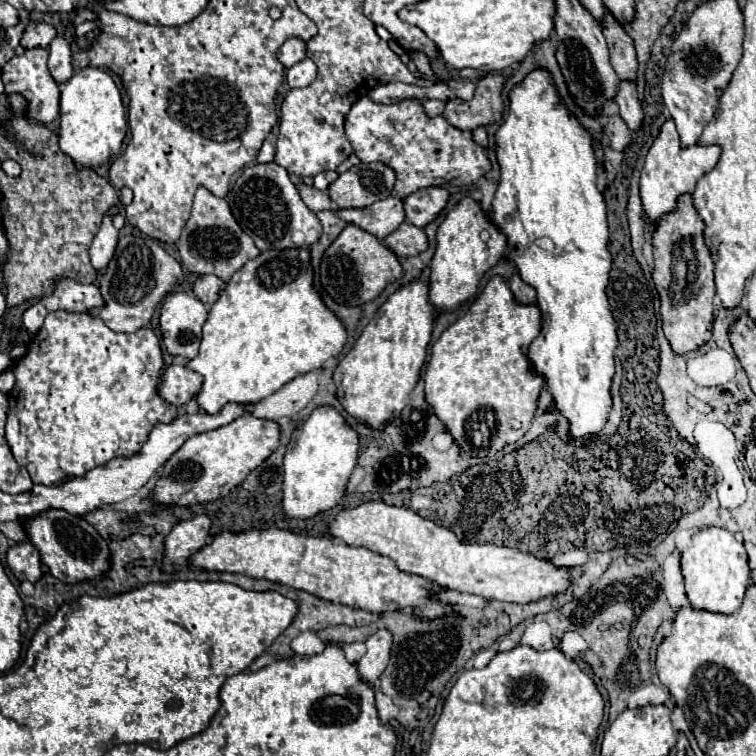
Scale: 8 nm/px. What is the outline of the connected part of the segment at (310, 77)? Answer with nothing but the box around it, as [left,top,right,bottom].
[287,59,317,89]

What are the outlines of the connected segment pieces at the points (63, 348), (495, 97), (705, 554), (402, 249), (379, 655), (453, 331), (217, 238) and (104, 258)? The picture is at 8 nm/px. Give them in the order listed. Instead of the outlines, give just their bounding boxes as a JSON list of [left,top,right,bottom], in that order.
[[5,311,177,485],[443,75,503,131],[681,527,751,613],[381,223,427,257],[357,627,393,685],[425,275,545,457],[177,187,261,281],[89,207,117,269]]

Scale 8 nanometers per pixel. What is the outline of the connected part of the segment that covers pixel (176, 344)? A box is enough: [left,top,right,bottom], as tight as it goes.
[161,291,207,359]

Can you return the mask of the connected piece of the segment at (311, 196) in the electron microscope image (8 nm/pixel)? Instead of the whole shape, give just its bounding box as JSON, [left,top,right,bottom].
[297,183,333,211]

